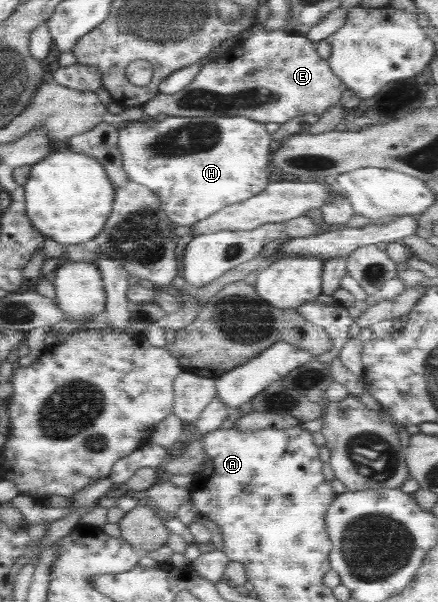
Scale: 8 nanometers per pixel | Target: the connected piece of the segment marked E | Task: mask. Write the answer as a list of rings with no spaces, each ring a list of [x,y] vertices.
[[[254,25],[251,28],[251,34],[240,44],[232,48],[226,56],[220,57],[219,59],[214,59],[212,62],[207,63],[201,67],[201,70],[196,74],[191,84],[188,84],[183,90],[176,92],[175,94],[161,94],[159,92],[143,106],[144,114],[149,116],[157,116],[157,114],[166,114],[168,116],[181,116],[181,117],[196,117],[196,116],[244,116],[251,120],[259,121],[260,123],[277,122],[283,124],[296,116],[301,114],[313,114],[322,115],[328,108],[333,107],[338,104],[339,99],[343,96],[346,91],[346,85],[328,66],[327,59],[322,59],[319,57],[316,51],[316,42],[307,39],[306,35],[295,34],[293,32],[289,33],[284,29],[279,30],[267,30],[262,26]]]

